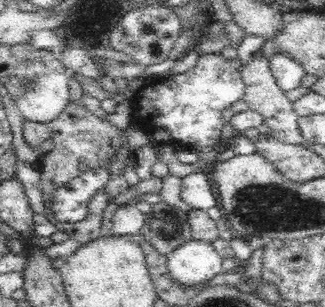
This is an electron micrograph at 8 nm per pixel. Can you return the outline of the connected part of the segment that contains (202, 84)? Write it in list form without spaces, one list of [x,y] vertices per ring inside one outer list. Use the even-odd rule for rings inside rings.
[[[220,52],[205,53],[186,72],[147,82],[132,101],[132,122],[147,134],[162,127],[169,131],[172,143],[182,143],[213,157],[222,138],[220,113],[242,100],[245,94],[241,70],[232,67]]]

